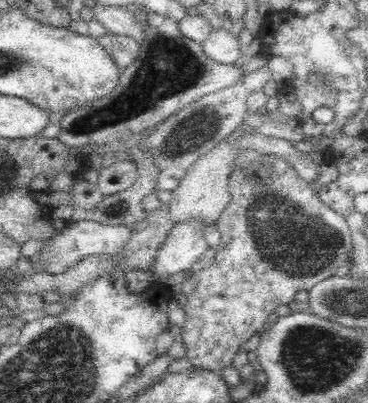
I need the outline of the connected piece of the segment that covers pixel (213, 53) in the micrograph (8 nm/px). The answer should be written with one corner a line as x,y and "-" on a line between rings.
223,27
212,32
201,44
204,54
212,61
220,64
232,64
240,56
238,47
238,36
224,30

